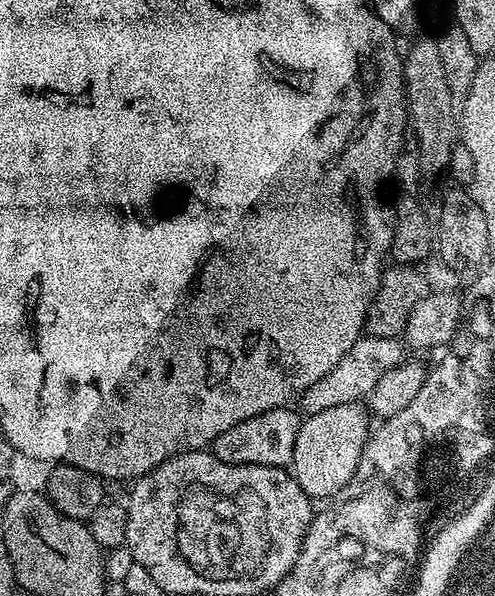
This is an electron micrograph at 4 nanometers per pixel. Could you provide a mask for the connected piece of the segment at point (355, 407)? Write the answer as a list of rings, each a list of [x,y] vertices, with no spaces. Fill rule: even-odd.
[[[354,402],[309,414],[301,421],[290,473],[309,498],[331,500],[351,482],[370,437],[368,418],[369,411],[360,402]]]

